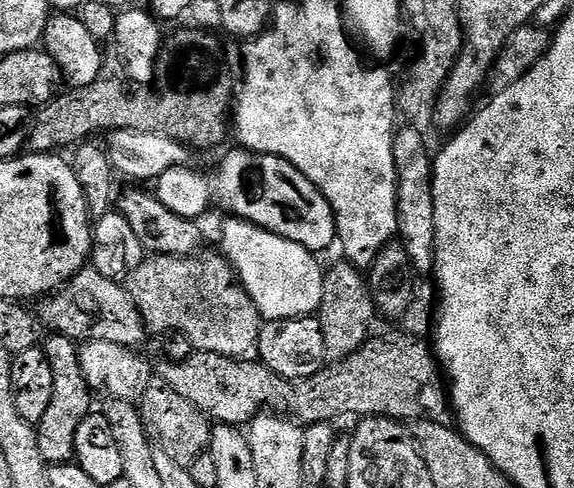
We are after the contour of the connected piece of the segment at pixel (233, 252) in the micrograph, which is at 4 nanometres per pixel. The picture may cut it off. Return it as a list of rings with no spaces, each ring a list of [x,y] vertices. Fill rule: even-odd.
[[[234,216],[223,226],[221,253],[266,321],[312,317],[324,300],[324,267],[301,244]]]

